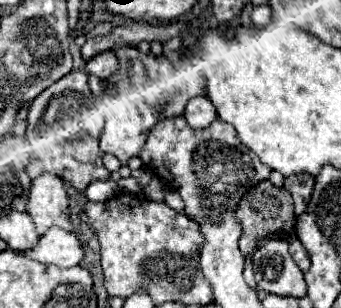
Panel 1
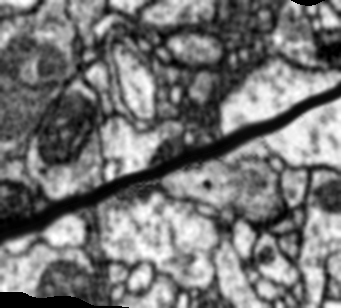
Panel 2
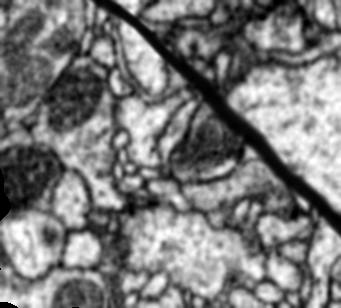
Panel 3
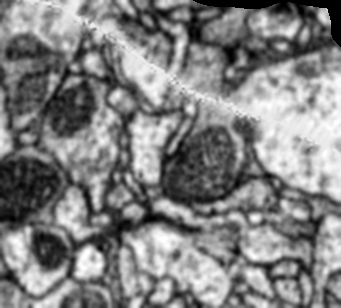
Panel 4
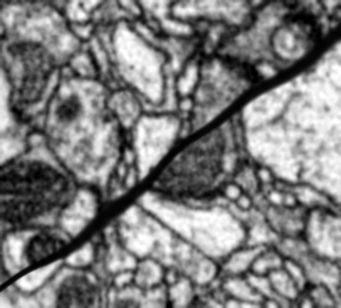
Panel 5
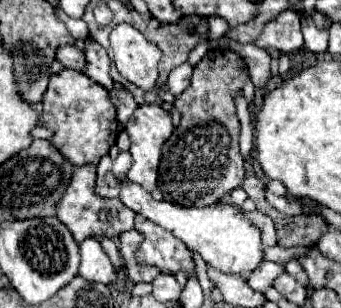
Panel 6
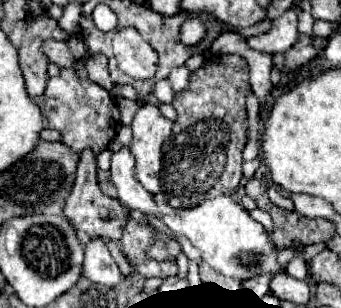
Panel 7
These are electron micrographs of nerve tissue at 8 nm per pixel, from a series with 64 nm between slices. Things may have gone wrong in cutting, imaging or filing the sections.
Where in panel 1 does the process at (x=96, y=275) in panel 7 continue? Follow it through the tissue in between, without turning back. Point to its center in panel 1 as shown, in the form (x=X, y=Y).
(x=59, y=248)

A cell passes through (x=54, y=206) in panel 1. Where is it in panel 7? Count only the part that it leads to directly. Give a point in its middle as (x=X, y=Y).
(x=95, y=217)

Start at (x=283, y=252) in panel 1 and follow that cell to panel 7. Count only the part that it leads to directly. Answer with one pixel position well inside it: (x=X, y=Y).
(x=285, y=287)

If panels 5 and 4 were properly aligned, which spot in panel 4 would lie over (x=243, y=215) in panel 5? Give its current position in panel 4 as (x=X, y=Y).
(x=255, y=226)

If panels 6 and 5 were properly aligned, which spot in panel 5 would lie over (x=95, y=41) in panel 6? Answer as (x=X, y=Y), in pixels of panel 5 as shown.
(x=99, y=46)

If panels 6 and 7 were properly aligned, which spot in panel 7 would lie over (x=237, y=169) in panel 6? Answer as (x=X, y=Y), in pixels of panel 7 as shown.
(x=237, y=169)

